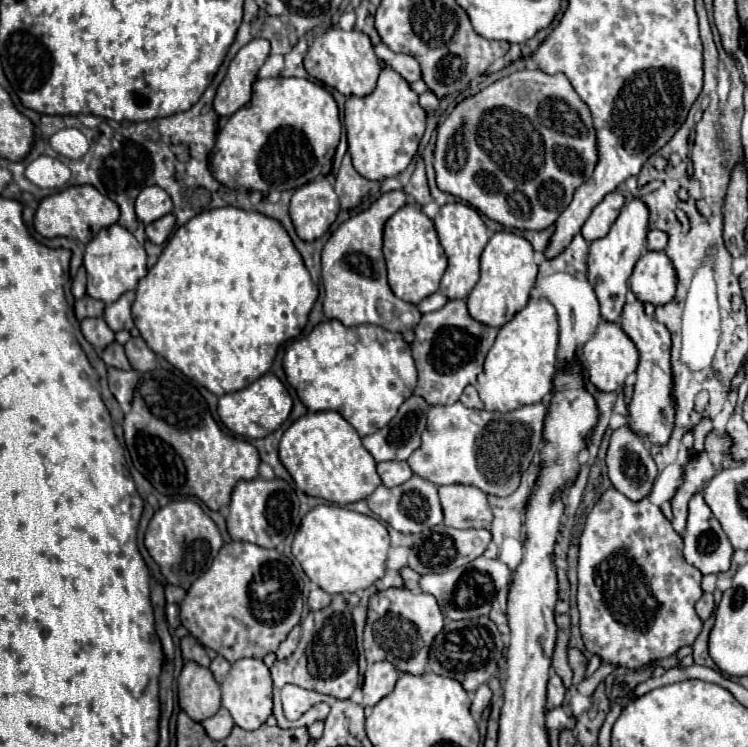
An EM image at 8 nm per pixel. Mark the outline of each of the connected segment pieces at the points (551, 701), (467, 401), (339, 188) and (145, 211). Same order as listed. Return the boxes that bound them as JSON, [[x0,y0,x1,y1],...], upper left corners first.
[[546,673,566,711],[460,385,484,409],[334,153,380,209],[136,185,172,223]]

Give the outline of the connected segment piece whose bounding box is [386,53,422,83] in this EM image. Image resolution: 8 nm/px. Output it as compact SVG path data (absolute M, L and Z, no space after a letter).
M398 53L396 59L388 61L386 63L388 67L392 67L396 73L400 73L408 83L414 83L422 77L422 71L420 71L420 63L412 57L412 55L406 55L406 53Z

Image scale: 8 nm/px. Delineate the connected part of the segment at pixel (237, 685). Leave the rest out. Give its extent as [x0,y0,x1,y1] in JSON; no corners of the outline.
[222,659,272,731]

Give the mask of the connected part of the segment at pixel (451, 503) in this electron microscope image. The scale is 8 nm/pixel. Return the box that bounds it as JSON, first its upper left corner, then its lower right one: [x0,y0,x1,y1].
[438,485,492,529]

